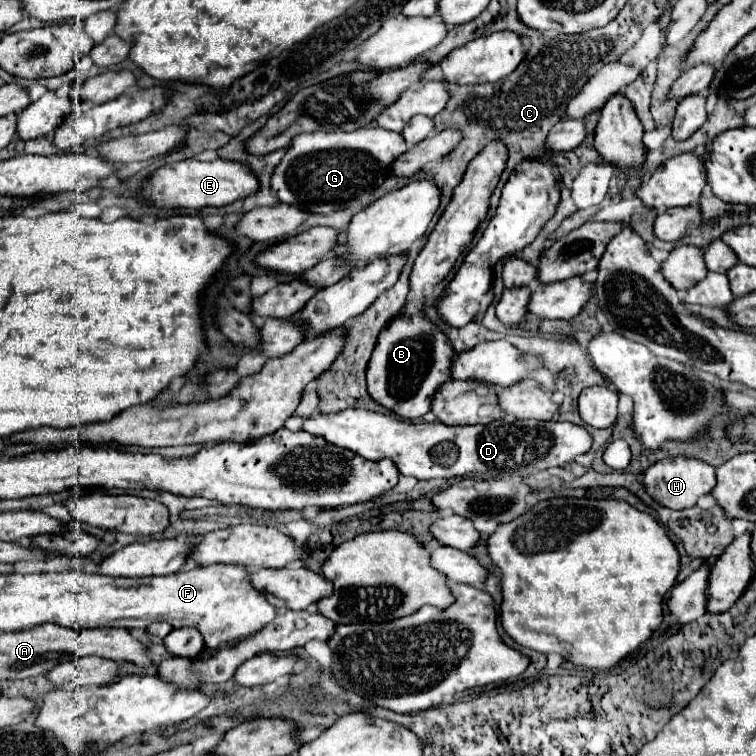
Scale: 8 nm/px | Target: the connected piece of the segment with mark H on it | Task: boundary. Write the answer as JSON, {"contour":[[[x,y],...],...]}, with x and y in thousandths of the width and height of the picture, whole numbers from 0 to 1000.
{"contour":[[[905,602],[884,604],[854,620],[852,644],[878,671],[910,673],[910,671],[918,671],[929,655],[937,655],[942,644],[947,644],[947,620],[921,604],[905,604]]]}

